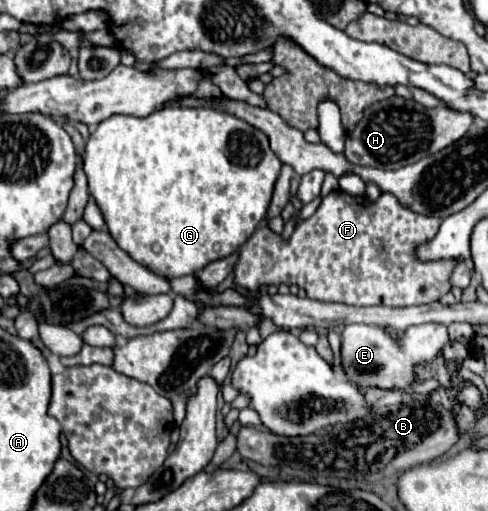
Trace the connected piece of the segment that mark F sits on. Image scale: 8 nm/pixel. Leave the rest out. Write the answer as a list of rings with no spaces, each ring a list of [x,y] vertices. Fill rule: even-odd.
[[[335,189],[335,191],[331,191],[329,195],[325,195],[325,197],[321,199],[321,205],[317,207],[317,211],[315,211],[307,221],[301,221],[301,223],[295,227],[295,231],[293,231],[293,235],[291,235],[289,243],[283,243],[283,239],[281,239],[279,235],[275,235],[273,231],[269,231],[269,227],[263,227],[263,225],[261,225],[261,227],[249,237],[249,241],[241,247],[241,255],[239,255],[239,261],[237,261],[235,271],[233,271],[233,273],[235,273],[235,283],[241,285],[241,287],[245,287],[247,291],[255,291],[255,289],[261,287],[263,283],[267,283],[267,285],[271,285],[271,283],[273,283],[273,285],[297,283],[299,287],[303,287],[303,289],[307,291],[307,297],[309,297],[309,299],[319,299],[319,301],[327,301],[327,303],[345,303],[345,305],[357,305],[357,307],[361,307],[361,305],[387,305],[387,307],[427,305],[427,303],[439,301],[443,295],[447,295],[447,293],[451,291],[449,277],[451,277],[455,265],[459,263],[459,259],[421,261],[421,259],[417,257],[417,247],[423,245],[423,243],[427,243],[427,241],[431,241],[431,239],[437,235],[439,227],[441,227],[441,219],[439,219],[439,217],[419,215],[419,213],[415,213],[415,211],[403,207],[403,205],[399,203],[399,199],[397,199],[393,193],[387,193],[387,191],[385,191],[385,193],[379,195],[377,201],[369,201],[367,197],[353,197],[353,195],[349,195],[349,193],[341,191],[341,189]]]

